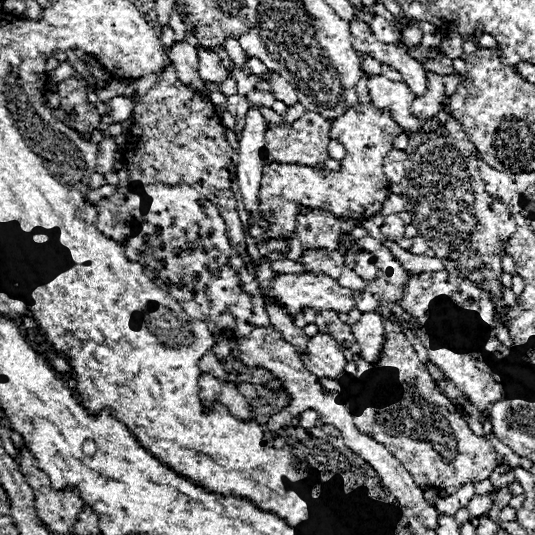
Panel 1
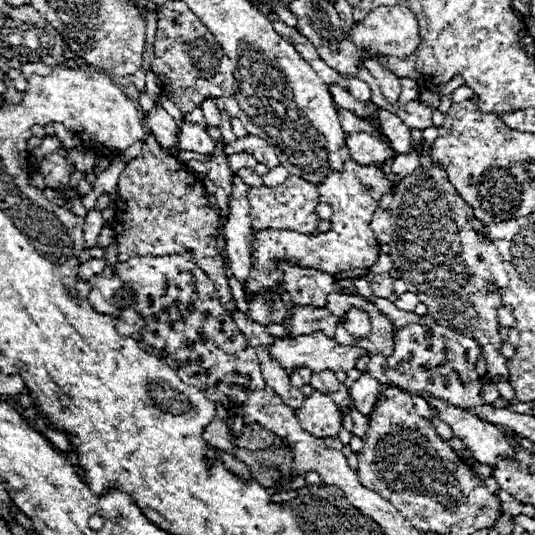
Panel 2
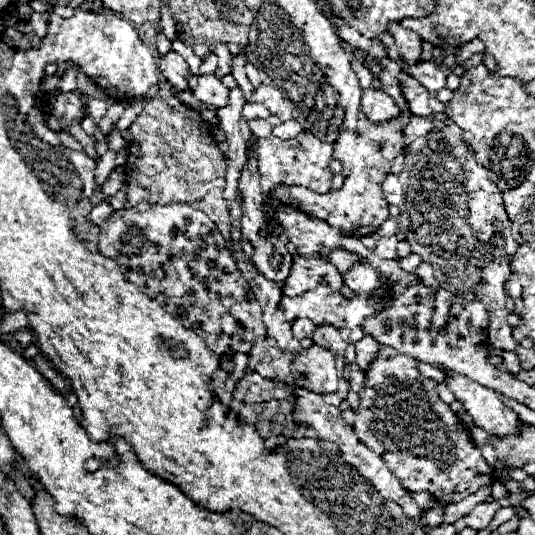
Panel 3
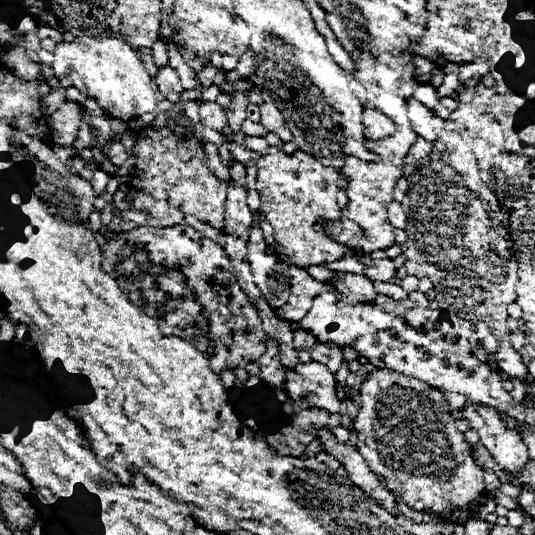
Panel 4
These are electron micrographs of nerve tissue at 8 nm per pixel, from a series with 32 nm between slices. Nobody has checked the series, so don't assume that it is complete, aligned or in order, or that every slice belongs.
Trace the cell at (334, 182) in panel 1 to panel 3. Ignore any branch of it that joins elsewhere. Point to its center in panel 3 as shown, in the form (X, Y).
(359, 209)

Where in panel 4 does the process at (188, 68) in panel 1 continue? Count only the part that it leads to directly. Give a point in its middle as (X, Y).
(169, 85)

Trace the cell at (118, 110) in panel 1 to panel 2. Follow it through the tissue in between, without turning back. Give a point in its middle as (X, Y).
(106, 181)

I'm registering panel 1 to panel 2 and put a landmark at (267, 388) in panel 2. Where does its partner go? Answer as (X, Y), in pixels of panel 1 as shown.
(270, 323)

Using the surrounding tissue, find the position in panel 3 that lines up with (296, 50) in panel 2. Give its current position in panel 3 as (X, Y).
(316, 6)

